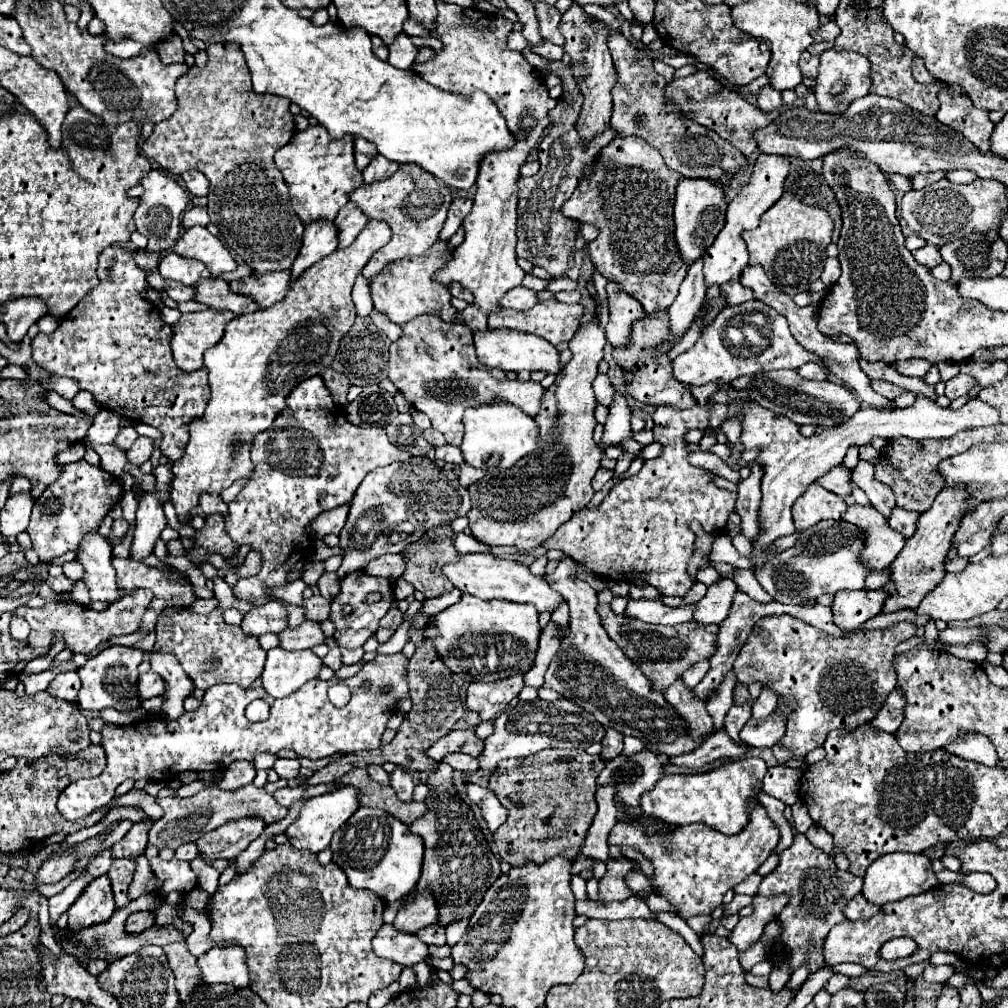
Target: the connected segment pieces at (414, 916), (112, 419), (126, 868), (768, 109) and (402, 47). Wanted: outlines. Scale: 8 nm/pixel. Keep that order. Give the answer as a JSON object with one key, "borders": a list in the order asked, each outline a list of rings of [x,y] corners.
{"borders":[[[[424,895],[400,909],[400,915],[394,919],[394,927],[404,933],[416,933],[422,927],[436,923],[436,903],[432,903],[432,895]]],[[[102,409],[96,417],[92,427],[88,429],[88,445],[106,445],[106,443],[114,443],[116,435],[120,433],[122,425],[120,425],[120,417],[114,411]]],[[[114,859],[112,867],[108,871],[108,877],[112,881],[112,891],[114,891],[114,897],[116,897],[116,905],[120,909],[130,903],[128,887],[132,883],[134,871],[136,871],[136,863],[132,859]]],[[[762,87],[760,95],[758,95],[758,107],[760,111],[764,113],[772,113],[772,111],[778,111],[782,107],[782,97],[778,91],[772,91],[772,87]]],[[[402,31],[394,39],[394,43],[388,45],[388,51],[390,51],[388,63],[398,67],[398,69],[404,69],[404,67],[412,67],[412,63],[414,63],[418,53],[418,48],[412,43],[412,37]]]]}

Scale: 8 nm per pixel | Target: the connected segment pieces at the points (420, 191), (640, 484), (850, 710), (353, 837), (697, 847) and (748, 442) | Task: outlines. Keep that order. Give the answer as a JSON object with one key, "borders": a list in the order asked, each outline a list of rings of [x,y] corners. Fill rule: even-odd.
{"borders":[[[[408,163],[408,165],[400,165],[400,169],[386,181],[358,187],[356,191],[352,191],[350,201],[370,221],[372,219],[384,221],[392,229],[390,243],[380,251],[376,251],[376,255],[368,261],[368,265],[362,271],[364,279],[372,283],[372,279],[380,275],[396,259],[404,259],[408,255],[422,255],[438,241],[438,235],[446,221],[448,207],[452,203],[452,193],[448,187],[442,187],[432,175],[428,175],[422,167]]],[[[696,405],[692,411],[658,407],[652,419],[654,439],[664,445],[662,455],[644,461],[640,473],[622,479],[612,487],[598,507],[578,511],[542,545],[546,549],[560,549],[572,559],[586,563],[600,577],[614,581],[630,581],[638,577],[658,587],[664,595],[684,597],[692,587],[686,567],[696,541],[690,523],[698,521],[708,533],[722,531],[728,515],[734,511],[736,493],[716,487],[710,471],[692,467],[686,461],[688,449],[684,435],[690,429],[708,427],[708,411],[704,407]]],[[[770,615],[760,619],[756,625],[764,629],[766,637],[764,639],[760,639],[760,635],[748,637],[738,659],[734,661],[734,675],[738,683],[746,687],[752,683],[760,683],[762,687],[774,691],[778,699],[784,699],[788,703],[790,713],[786,719],[786,733],[778,741],[778,745],[788,749],[800,763],[806,759],[808,751],[822,747],[826,735],[832,729],[858,727],[862,723],[872,721],[878,715],[888,693],[896,687],[896,671],[892,667],[894,647],[916,633],[916,627],[912,623],[898,623],[888,629],[856,633],[850,637],[830,637],[818,631],[816,627],[790,615]]],[[[360,807],[334,833],[330,849],[334,853],[332,861],[340,865],[352,887],[374,891],[386,903],[406,897],[416,887],[422,873],[422,839],[412,835],[404,823],[382,809]]],[[[748,801],[746,805],[752,809],[750,821],[744,831],[732,837],[718,833],[708,825],[684,825],[672,829],[656,817],[638,815],[628,823],[620,819],[608,833],[608,845],[638,849],[652,863],[654,875],[650,877],[650,885],[654,893],[664,897],[682,919],[710,915],[722,905],[724,893],[754,873],[780,841],[780,829],[770,819],[766,807],[758,801]],[[648,827],[656,827],[656,831],[648,833]]],[[[916,397],[916,403],[906,409],[860,409],[854,417],[832,429],[826,429],[821,433],[816,433],[811,437],[800,435],[800,425],[796,425],[792,419],[784,415],[776,415],[774,411],[768,411],[760,407],[754,401],[742,401],[734,399],[728,401],[728,417],[726,421],[736,419],[742,425],[742,435],[740,443],[744,449],[760,449],[756,461],[764,469],[762,477],[762,503],[758,509],[758,525],[760,533],[752,541],[752,553],[750,559],[754,561],[754,571],[762,569],[770,559],[774,559],[778,553],[770,551],[772,543],[778,537],[792,535],[794,533],[794,523],[792,523],[792,505],[794,501],[808,489],[810,483],[814,483],[820,475],[824,475],[828,469],[834,465],[840,465],[846,456],[850,445],[864,445],[872,443],[874,435],[880,435],[884,439],[894,439],[894,437],[908,437],[916,441],[924,439],[948,439],[956,435],[958,431],[972,429],[972,427],[984,427],[984,425],[998,425],[998,409],[990,407],[982,399],[970,399],[964,407],[952,411],[952,409],[942,409],[938,407],[932,399]]]]}

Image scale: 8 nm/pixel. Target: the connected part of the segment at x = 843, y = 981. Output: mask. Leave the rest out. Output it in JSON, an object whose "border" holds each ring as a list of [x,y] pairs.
{"border":[[[834,974],[829,981],[826,983],[824,988],[830,993],[831,995],[843,989],[848,984],[849,977],[842,975],[842,974]]]}

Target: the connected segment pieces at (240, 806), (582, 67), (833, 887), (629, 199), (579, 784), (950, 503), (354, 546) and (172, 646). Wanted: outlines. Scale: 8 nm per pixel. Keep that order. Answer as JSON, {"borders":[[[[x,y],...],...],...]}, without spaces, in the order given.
{"borders":[[[[210,785],[192,797],[158,799],[158,805],[164,809],[164,817],[152,825],[148,835],[148,845],[154,845],[156,849],[164,849],[164,847],[176,849],[184,843],[200,839],[200,835],[220,827],[222,823],[244,815],[260,815],[262,819],[266,819],[266,825],[280,821],[286,815],[286,809],[278,805],[272,795],[268,795],[264,789],[258,789],[254,785],[242,787],[240,791],[220,791],[216,785]]],[[[572,5],[562,15],[558,29],[566,37],[564,49],[572,57],[572,73],[576,75],[580,91],[584,95],[584,107],[582,107],[582,115],[578,119],[578,131],[584,141],[590,141],[596,133],[604,131],[604,127],[610,121],[610,113],[612,113],[610,89],[616,83],[616,71],[614,71],[612,57],[610,57],[610,51],[606,45],[608,31],[604,29],[602,23],[592,23],[592,19],[588,19],[586,11],[580,5]]],[[[798,833],[794,837],[794,843],[780,853],[780,861],[772,873],[762,877],[762,883],[758,887],[758,895],[788,895],[788,905],[780,911],[780,937],[774,945],[776,959],[786,953],[788,971],[794,973],[800,969],[800,965],[808,965],[808,971],[814,973],[826,965],[822,955],[824,939],[828,937],[828,931],[846,921],[844,917],[844,903],[858,895],[862,891],[862,877],[856,877],[848,871],[840,871],[834,863],[834,859],[824,853],[822,849],[814,847],[804,833]]],[[[620,137],[600,149],[594,159],[594,171],[584,175],[568,199],[562,205],[562,215],[576,219],[580,223],[590,223],[598,229],[598,237],[586,243],[586,255],[592,261],[594,271],[602,273],[608,281],[618,283],[618,287],[632,295],[644,307],[646,315],[654,315],[660,309],[668,309],[678,295],[678,287],[688,271],[678,259],[676,241],[674,241],[674,191],[680,181],[680,175],[668,169],[662,161],[662,155],[640,137]]],[[[598,755],[554,765],[522,765],[520,759],[498,763],[490,777],[490,789],[508,809],[506,823],[494,833],[498,855],[512,867],[520,867],[526,861],[544,863],[554,855],[576,859],[596,813],[596,777],[602,769],[604,761]]],[[[956,485],[956,487],[944,487],[932,507],[924,511],[918,519],[918,529],[912,535],[912,539],[906,539],[904,549],[892,563],[892,583],[896,585],[896,591],[888,595],[884,601],[882,613],[894,613],[900,609],[916,609],[924,595],[934,587],[934,583],[944,577],[944,557],[946,551],[952,543],[952,537],[960,525],[960,519],[966,515],[966,509],[970,505],[972,495],[968,495],[966,485]]],[[[412,457],[408,463],[392,463],[378,467],[364,477],[350,503],[348,521],[340,533],[340,547],[344,561],[338,575],[360,571],[370,559],[384,553],[400,553],[414,541],[424,537],[430,529],[450,525],[454,519],[470,511],[470,497],[452,471],[440,469],[428,457]]],[[[220,611],[208,615],[176,613],[174,617],[160,617],[154,647],[164,653],[174,653],[198,689],[208,689],[216,683],[250,687],[262,675],[266,661],[266,651],[260,647],[258,639],[244,635],[240,627],[226,625]]]]}

